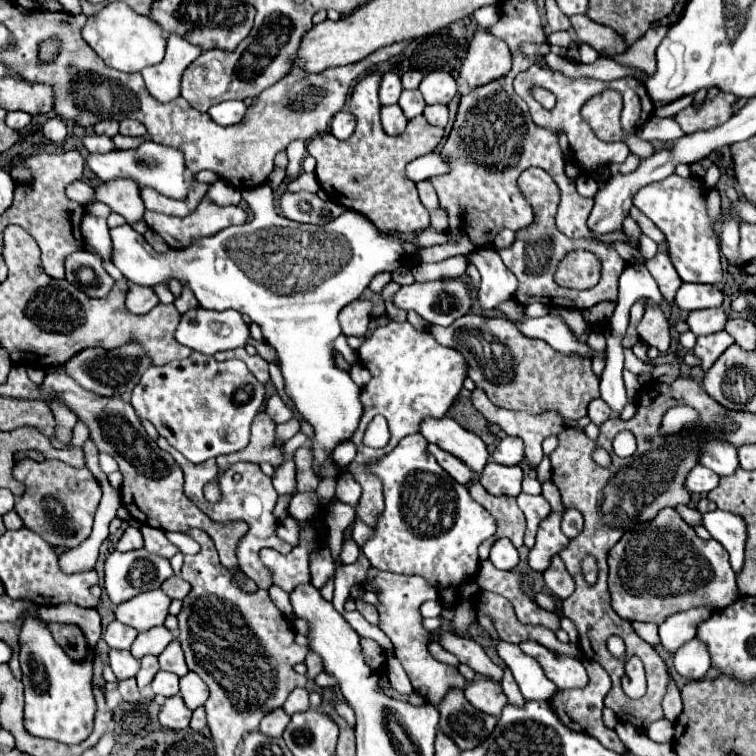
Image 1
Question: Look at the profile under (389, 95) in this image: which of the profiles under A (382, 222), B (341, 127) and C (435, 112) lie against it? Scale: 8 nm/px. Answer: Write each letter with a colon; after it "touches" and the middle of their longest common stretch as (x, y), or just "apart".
A: touches (378, 90)
B: apart
C: apart

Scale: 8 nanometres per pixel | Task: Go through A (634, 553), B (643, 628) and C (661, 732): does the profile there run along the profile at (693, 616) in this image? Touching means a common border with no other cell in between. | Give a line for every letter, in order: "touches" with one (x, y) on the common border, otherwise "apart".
A: touches (685, 610)
B: touches (658, 635)
C: apart

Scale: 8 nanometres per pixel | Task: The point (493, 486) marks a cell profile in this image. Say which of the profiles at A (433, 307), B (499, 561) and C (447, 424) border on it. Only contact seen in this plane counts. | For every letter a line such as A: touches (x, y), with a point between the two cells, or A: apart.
A: apart
B: apart
C: touches (483, 467)

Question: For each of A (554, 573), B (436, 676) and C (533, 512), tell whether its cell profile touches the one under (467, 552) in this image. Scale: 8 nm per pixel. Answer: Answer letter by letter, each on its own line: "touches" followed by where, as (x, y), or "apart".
A: apart
B: touches (410, 574)
C: apart

